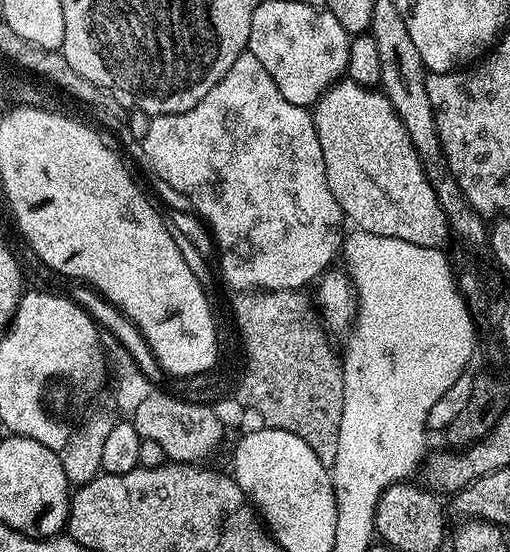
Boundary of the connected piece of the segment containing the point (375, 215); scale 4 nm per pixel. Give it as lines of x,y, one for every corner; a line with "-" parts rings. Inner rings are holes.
344,77
328,88
328,92
314,104
311,112
314,129
318,133
318,145
322,149
322,161
326,161
326,185
330,185
330,193
334,193
334,201
338,201
345,220
349,224
352,222
351,226
353,228
365,231
366,233
374,233
378,237
398,237
398,241
410,241
410,245
443,248
445,246
444,242
450,239
448,218
438,201
436,190
432,187
432,182
428,179
428,174
424,171
424,164
420,154
416,152
414,145
410,141
410,133
406,133
406,125
402,125
394,105
390,105
390,101
384,96
383,90
363,87
355,83
353,79

